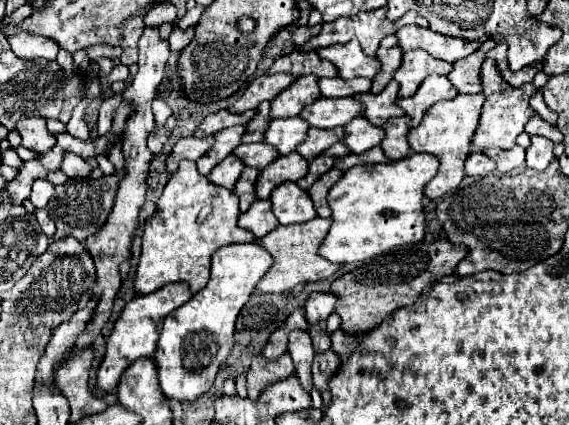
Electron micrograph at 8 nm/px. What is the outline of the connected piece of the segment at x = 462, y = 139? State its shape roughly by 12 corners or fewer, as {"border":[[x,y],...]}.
{"border":[[483,94],[437,102],[409,132],[415,152],[435,154],[425,188],[439,200],[465,178]]}

